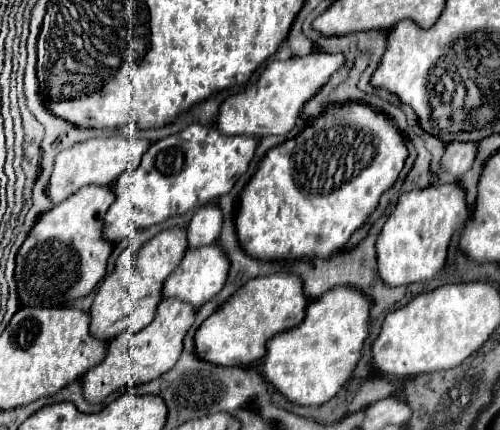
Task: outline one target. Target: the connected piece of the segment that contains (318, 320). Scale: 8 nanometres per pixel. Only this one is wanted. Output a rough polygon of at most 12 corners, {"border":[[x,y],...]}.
{"border":[[351,287],[311,301],[267,341],[261,375],[295,405],[351,377],[371,301]]}

